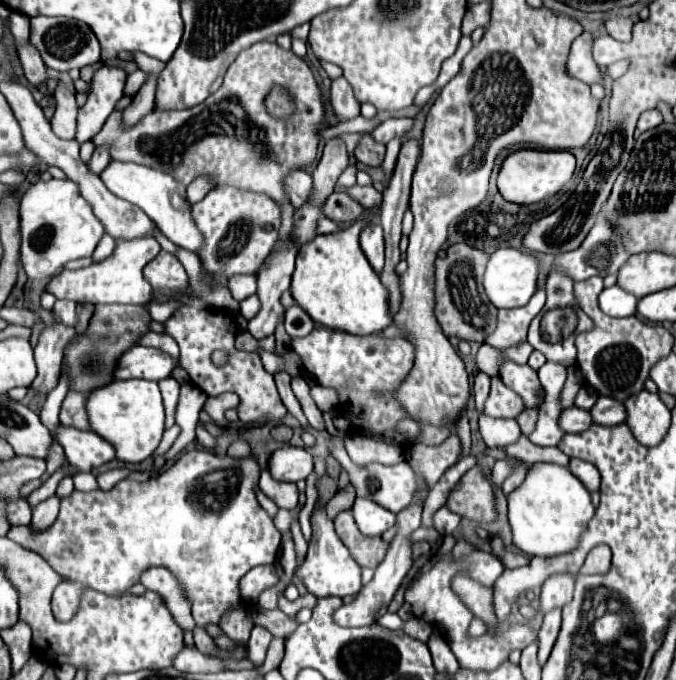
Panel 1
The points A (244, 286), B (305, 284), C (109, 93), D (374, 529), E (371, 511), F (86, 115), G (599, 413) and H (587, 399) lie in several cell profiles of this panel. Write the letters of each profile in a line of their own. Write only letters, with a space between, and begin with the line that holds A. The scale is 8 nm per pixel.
A
B
C F
D E
G
H

